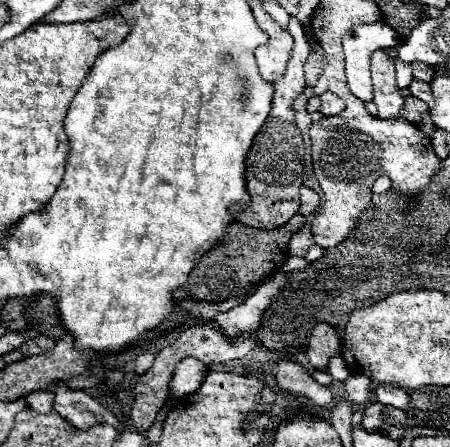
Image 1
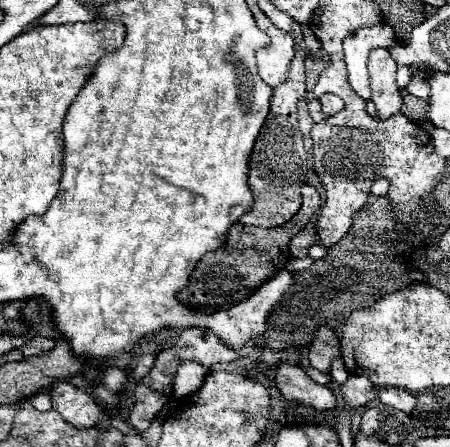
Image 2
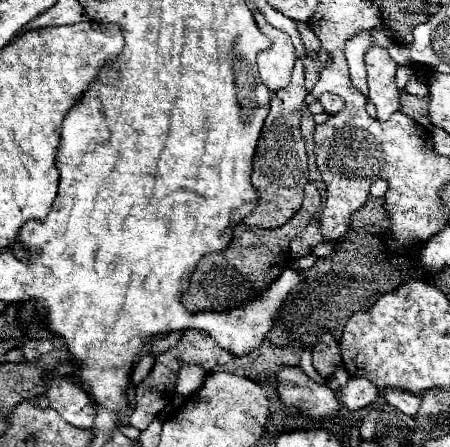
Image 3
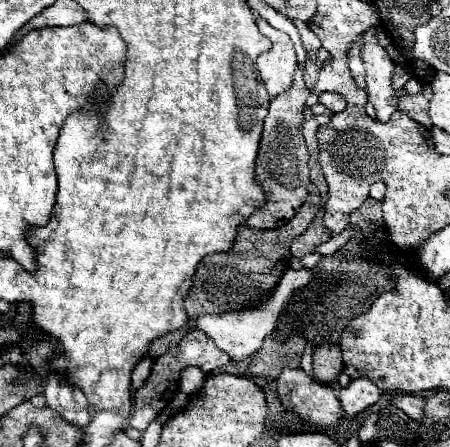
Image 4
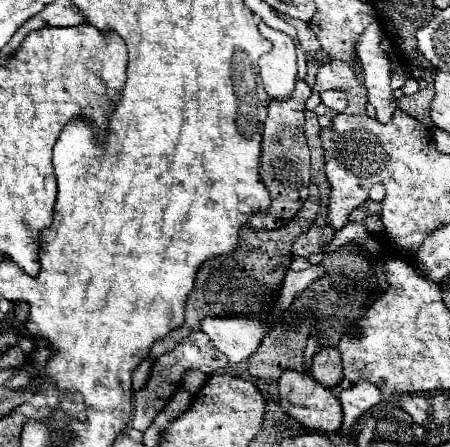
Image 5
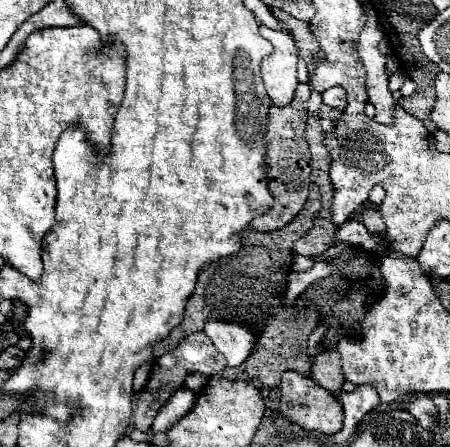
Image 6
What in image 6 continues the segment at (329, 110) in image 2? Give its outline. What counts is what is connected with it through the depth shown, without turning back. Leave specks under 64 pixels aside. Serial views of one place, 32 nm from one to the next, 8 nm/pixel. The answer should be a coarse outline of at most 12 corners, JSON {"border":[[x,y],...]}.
{"border":[[334,86],[322,92],[322,102],[344,112],[346,92]]}

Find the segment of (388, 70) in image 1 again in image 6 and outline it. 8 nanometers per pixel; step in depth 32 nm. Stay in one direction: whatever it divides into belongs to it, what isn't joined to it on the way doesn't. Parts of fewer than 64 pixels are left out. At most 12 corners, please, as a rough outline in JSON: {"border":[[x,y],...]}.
{"border":[[376,12],[356,44],[366,68],[368,100],[380,124],[394,122],[382,30]]}

